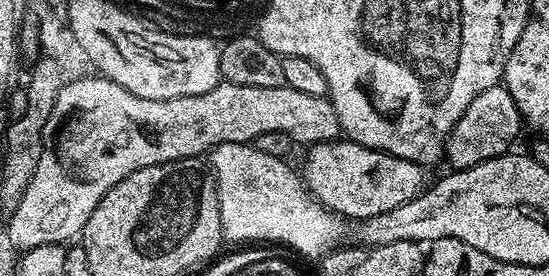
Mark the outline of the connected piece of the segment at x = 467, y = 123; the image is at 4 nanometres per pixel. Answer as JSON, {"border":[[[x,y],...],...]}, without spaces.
{"border":[[[500,84],[485,88],[485,92],[481,92],[481,96],[477,96],[473,104],[461,112],[461,120],[457,120],[451,129],[445,147],[445,162],[451,170],[464,170],[508,153],[514,147],[511,145],[519,134],[519,126],[521,130],[519,109],[513,104],[513,96],[509,96],[507,87]]]}

